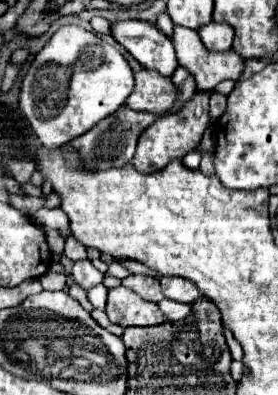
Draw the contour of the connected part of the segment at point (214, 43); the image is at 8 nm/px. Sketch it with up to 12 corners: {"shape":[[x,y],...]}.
{"shape":[[214,21],[198,35],[208,51],[228,51],[234,31]]}

